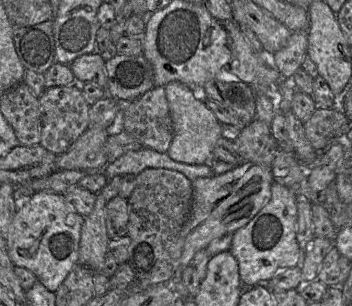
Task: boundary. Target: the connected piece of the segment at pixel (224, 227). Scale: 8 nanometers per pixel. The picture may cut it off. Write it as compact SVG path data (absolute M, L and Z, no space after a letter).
M242 162L224 174L200 177L191 182L192 208L185 227L181 267L189 266L194 255L212 240L245 226L269 202L274 180L270 166Z

